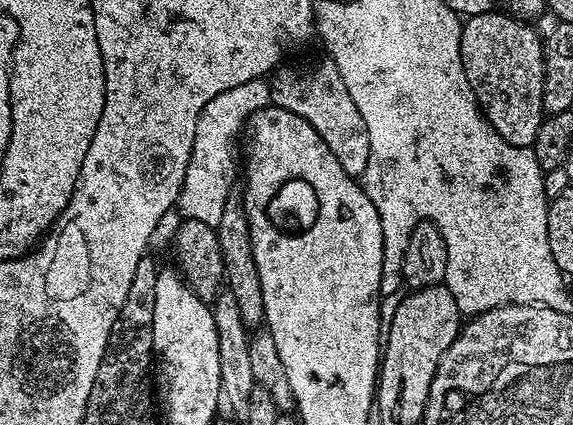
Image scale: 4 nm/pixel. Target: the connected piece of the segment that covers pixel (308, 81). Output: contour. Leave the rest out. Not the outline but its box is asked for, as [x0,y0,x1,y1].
[269,61,371,177]

